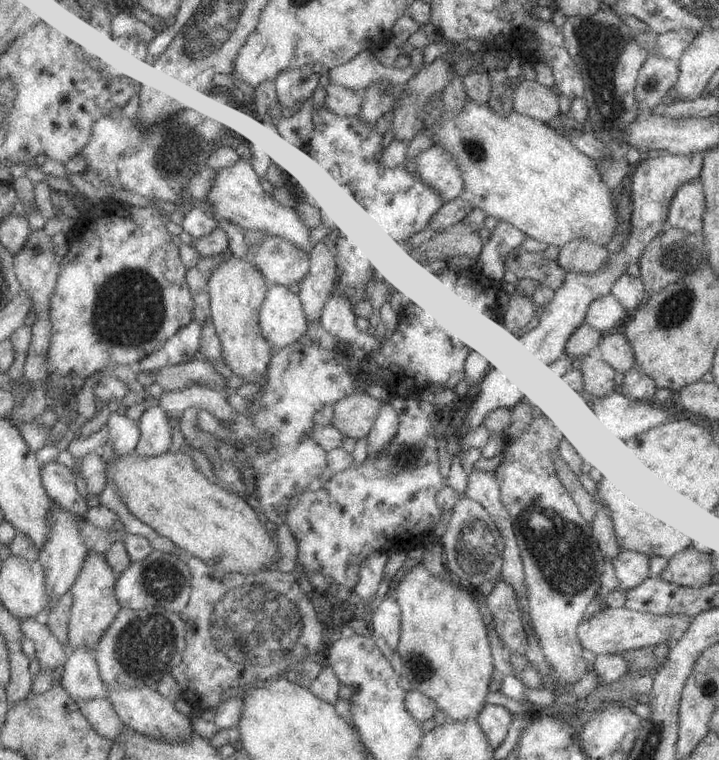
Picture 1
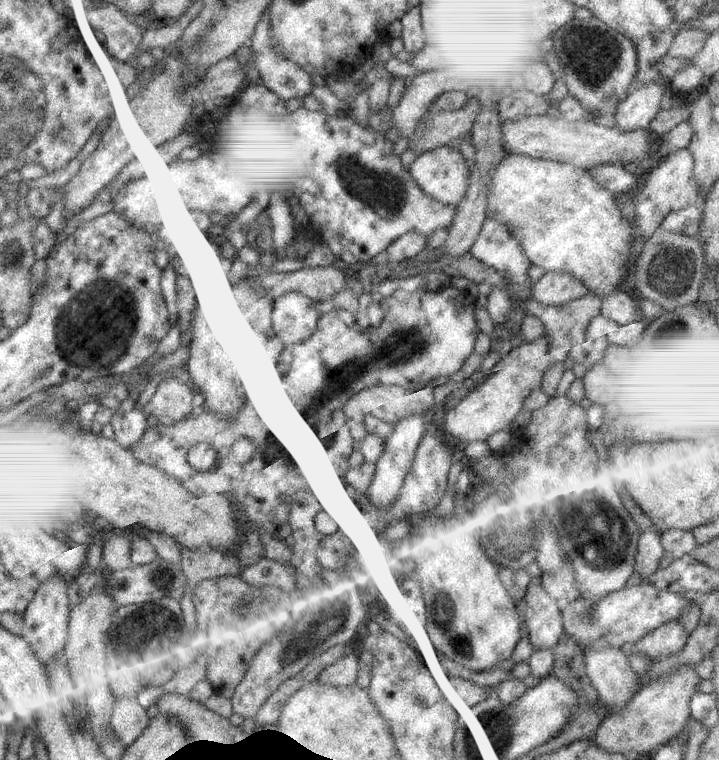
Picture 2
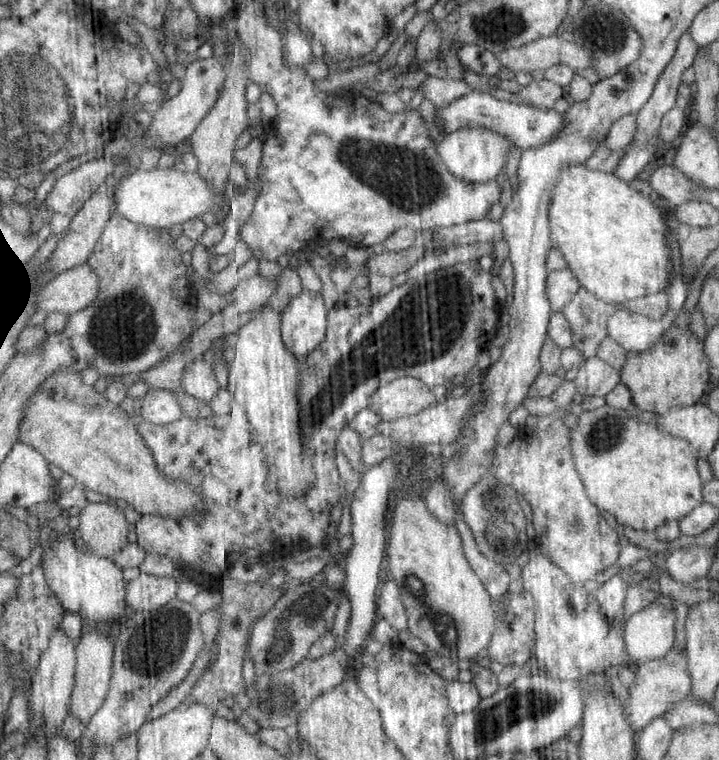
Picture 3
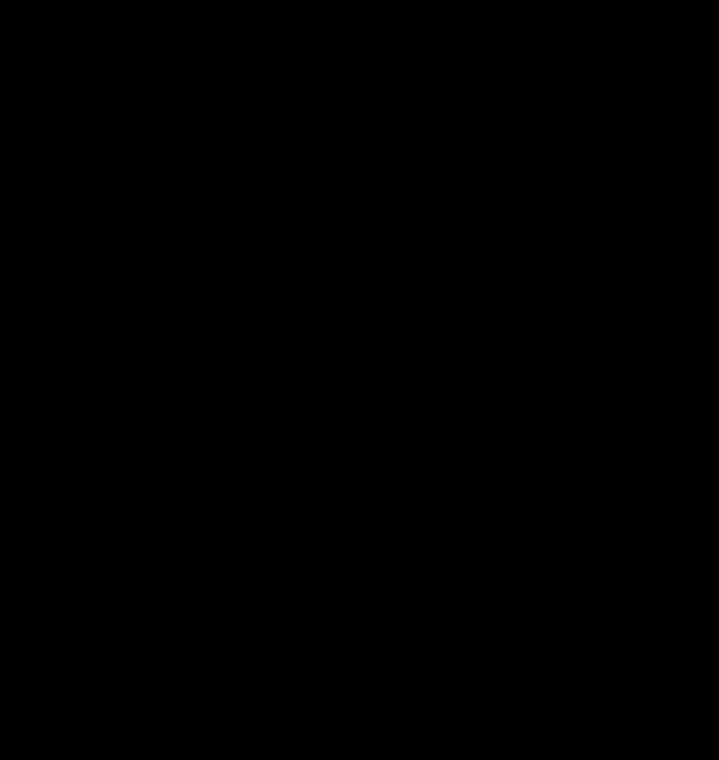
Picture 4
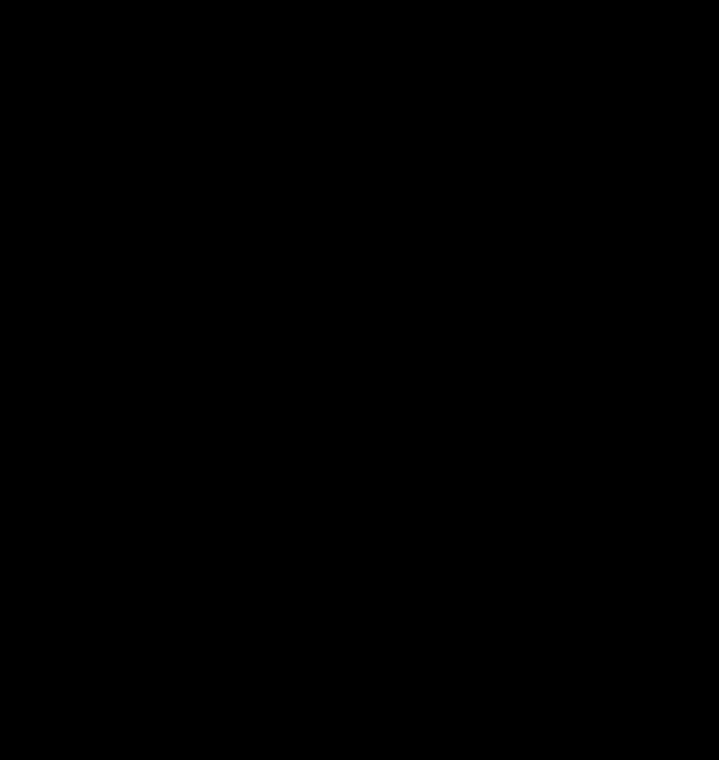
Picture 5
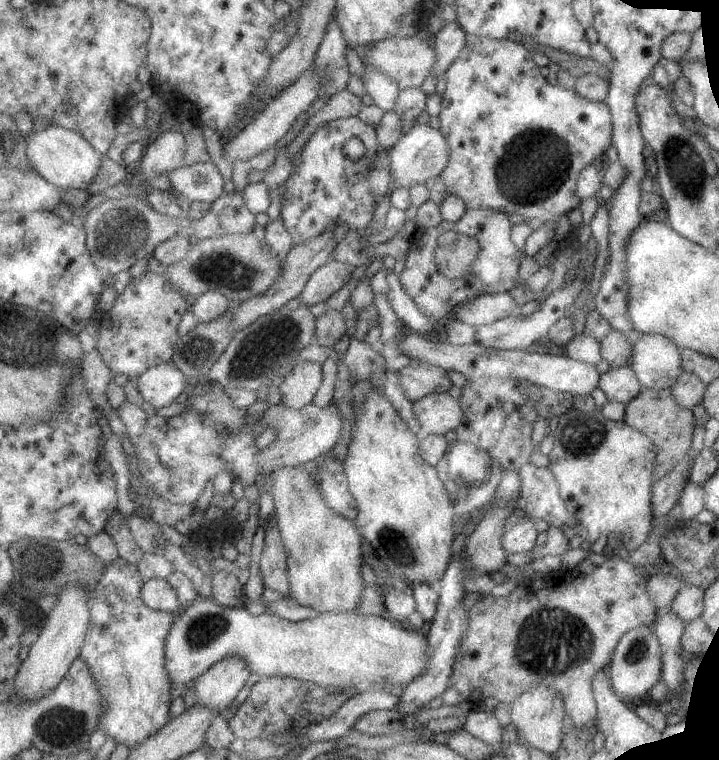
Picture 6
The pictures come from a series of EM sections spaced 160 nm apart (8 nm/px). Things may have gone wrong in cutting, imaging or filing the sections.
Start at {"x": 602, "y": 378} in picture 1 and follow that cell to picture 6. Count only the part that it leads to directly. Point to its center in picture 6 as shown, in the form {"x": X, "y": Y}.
{"x": 620, "y": 385}

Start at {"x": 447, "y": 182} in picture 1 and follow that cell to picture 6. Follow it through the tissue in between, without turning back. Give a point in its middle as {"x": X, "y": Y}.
{"x": 516, "y": 144}

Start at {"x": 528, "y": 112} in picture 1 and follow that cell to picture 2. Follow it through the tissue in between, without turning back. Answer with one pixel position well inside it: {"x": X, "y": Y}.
{"x": 519, "y": 104}

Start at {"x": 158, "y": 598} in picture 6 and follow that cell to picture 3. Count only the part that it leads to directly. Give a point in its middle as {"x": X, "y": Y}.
{"x": 147, "y": 592}

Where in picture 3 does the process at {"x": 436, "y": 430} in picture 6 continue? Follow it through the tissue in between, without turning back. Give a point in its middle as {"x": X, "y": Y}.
{"x": 407, "y": 397}

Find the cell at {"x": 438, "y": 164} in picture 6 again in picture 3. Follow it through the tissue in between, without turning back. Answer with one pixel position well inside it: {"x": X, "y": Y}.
{"x": 525, "y": 127}

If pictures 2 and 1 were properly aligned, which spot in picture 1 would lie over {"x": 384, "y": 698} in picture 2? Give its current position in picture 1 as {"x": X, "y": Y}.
{"x": 364, "y": 713}

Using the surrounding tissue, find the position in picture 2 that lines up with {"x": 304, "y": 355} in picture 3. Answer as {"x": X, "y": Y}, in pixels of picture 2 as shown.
{"x": 300, "y": 363}

